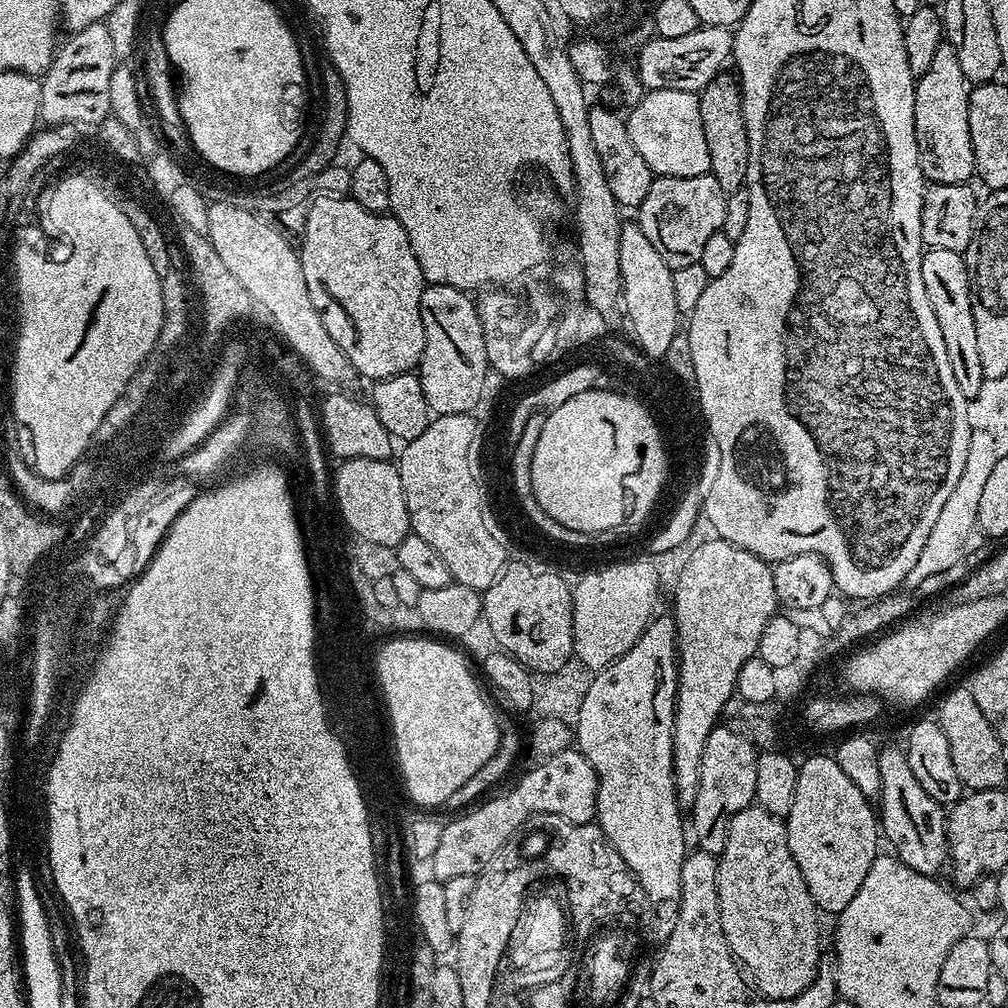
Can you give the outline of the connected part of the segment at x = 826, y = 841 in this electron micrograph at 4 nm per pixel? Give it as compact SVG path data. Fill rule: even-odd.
M831 755L828 756L812 756L805 764L799 765L800 773L798 774L798 786L794 790L794 806L790 806L790 814L786 818L788 826L788 845L790 846L790 854L794 854L794 862L798 862L798 870L802 870L802 878L806 878L806 886L810 898L815 902L817 909L821 913L838 914L846 906L850 906L850 898L854 898L854 894L858 894L858 886L862 886L862 881L866 879L866 874L870 874L870 866L878 855L876 849L876 832L878 836L878 816L870 805L869 797L862 794L862 790L858 790L858 786L854 786L854 782L850 782L850 778L846 778L842 766L838 766L838 762Z

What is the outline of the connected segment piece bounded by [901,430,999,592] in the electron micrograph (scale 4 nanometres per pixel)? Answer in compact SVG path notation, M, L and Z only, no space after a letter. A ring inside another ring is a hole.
M973 430L970 446L967 447L966 465L963 467L962 477L958 478L953 493L946 498L946 503L942 506L942 511L938 514L938 519L934 522L934 527L930 530L930 535L926 538L926 543L922 546L913 569L903 579L901 584L903 591L915 591L922 584L923 579L947 570L959 559L963 559L963 556L971 554L973 550L981 550L984 535L977 522L978 503L983 487L986 486L986 481L990 478L990 473L998 460L997 446L991 435L983 430Z

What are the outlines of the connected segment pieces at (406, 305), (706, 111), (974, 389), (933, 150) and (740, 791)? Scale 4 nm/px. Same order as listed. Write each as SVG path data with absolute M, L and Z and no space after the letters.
M320 196L315 200L316 197L307 205L308 219L302 228L304 241L298 244L298 251L310 302L314 302L314 310L320 312L326 334L336 336L336 328L352 332L352 336L339 337L340 347L348 353L353 368L368 382L413 371L424 349L420 299L426 281L406 230L395 216L366 210L351 198Z
M731 71L719 72L698 95L706 150L710 150L710 175L718 178L718 186L722 186L725 194L743 188L748 169L748 135L739 79Z
M927 249L922 258L922 286L926 286L926 298L930 298L930 310L934 310L934 318L938 318L938 330L942 330L942 342L946 342L946 354L950 358L950 370L954 370L954 379L958 382L958 390L962 390L964 399L970 401L978 394L978 390L981 389L985 378L982 374L982 357L978 354L978 334L974 331L974 310L970 306L970 282L968 281L968 271L966 270L963 255L954 250Z
M948 43L941 44L938 54L934 54L934 59L930 62L930 70L926 70L926 74L922 74L916 80L914 94L914 130L918 142L918 158L925 181L933 184L968 184L976 176L974 146L970 142L969 91L970 85L966 74L962 74L958 54L954 54Z
M717 726L706 738L706 746L702 750L702 770L698 778L698 798L694 798L694 806L690 810L690 832L696 835L695 847L701 852L720 853L726 846L726 834L730 830L730 822L734 814L749 807L756 798L756 757L758 749L743 731L735 732L732 728Z

